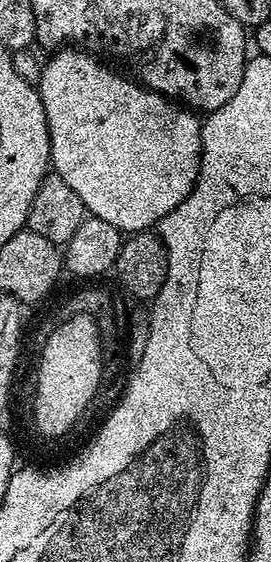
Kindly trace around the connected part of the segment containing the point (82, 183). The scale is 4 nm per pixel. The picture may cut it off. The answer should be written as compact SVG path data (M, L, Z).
M58 49L51 55L54 56L42 64L42 76L36 86L48 121L53 170L72 185L76 197L80 197L93 218L108 221L108 225L123 233L151 230L192 193L202 164L203 120L159 91L117 75L102 64L105 62L97 54L81 49Z

